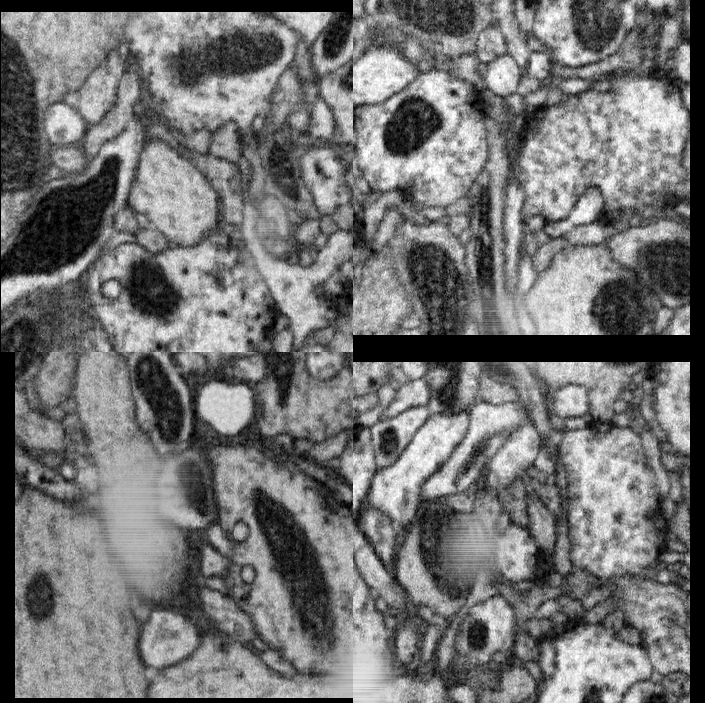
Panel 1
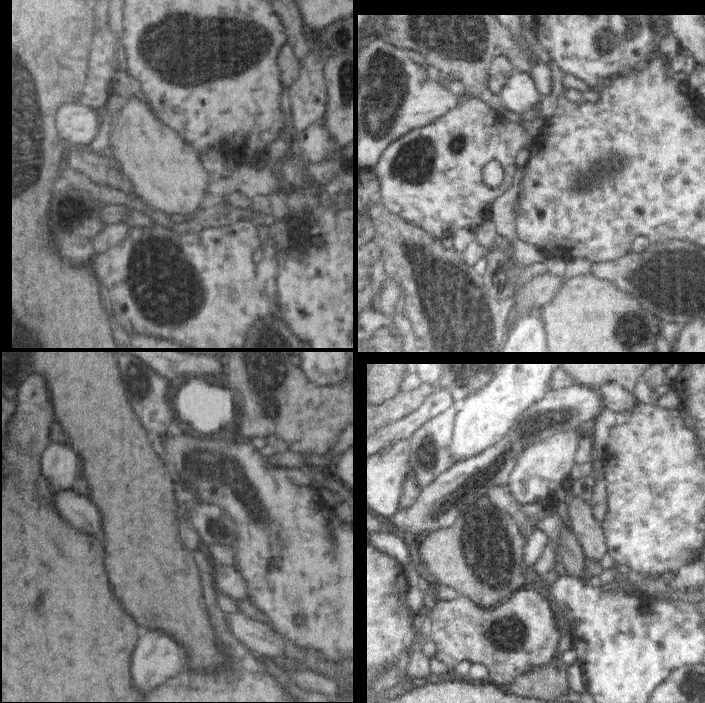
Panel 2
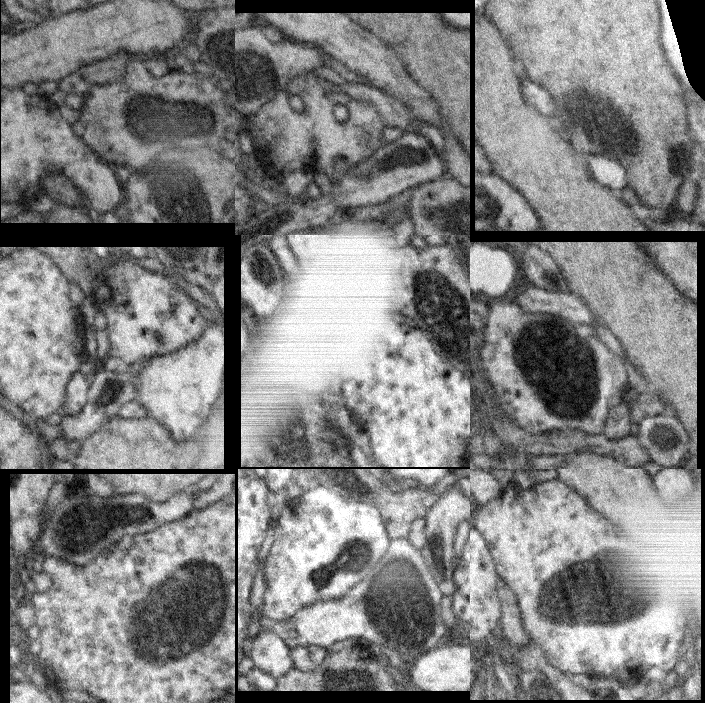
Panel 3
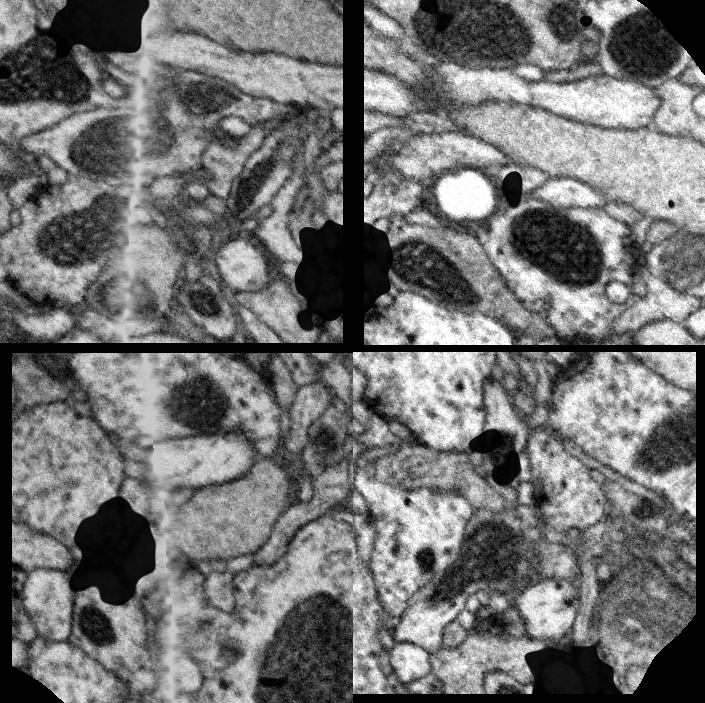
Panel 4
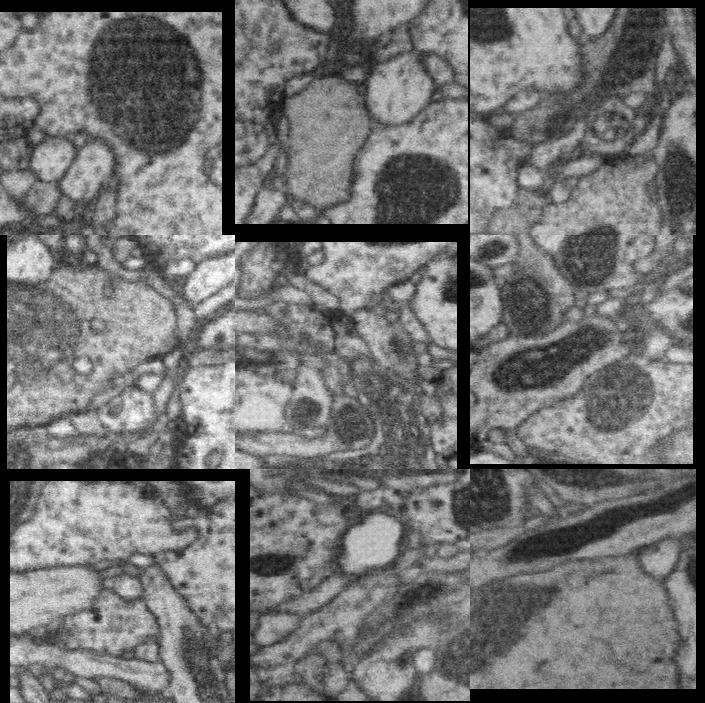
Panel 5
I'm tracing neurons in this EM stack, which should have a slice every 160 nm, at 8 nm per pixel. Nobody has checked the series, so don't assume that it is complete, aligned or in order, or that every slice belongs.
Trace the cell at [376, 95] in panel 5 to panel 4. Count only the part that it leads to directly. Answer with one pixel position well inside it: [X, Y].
[197, 461]

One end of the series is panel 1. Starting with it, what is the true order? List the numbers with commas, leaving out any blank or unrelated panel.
1, 2, 3, 4, 5

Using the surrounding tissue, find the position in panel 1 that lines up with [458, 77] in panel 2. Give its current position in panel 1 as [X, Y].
[450, 51]

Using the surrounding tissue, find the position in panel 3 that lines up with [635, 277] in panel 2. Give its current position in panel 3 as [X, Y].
[121, 520]

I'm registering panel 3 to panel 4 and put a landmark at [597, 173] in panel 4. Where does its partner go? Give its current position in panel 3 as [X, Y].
[628, 318]

